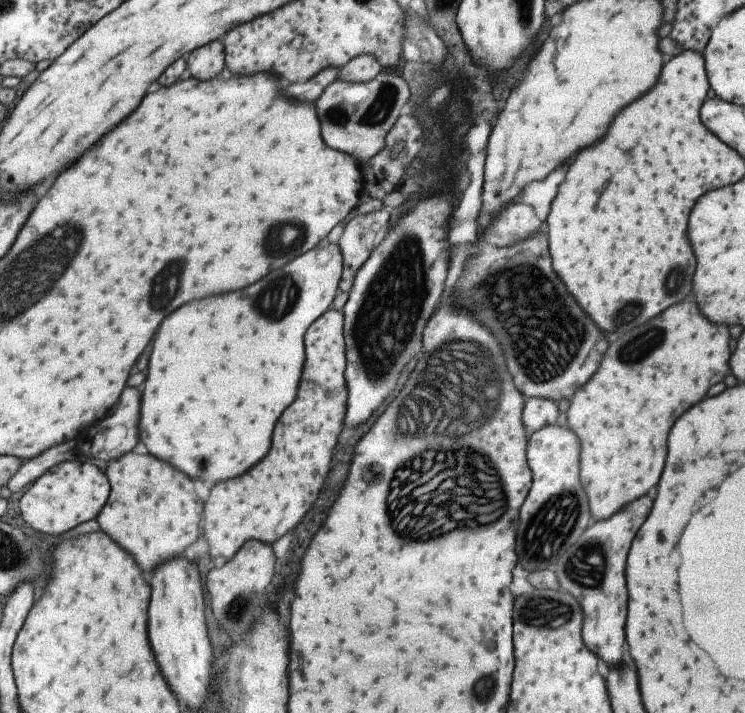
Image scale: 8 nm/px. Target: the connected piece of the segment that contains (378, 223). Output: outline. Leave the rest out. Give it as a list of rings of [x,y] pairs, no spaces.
[[[382,208],[366,214],[355,214],[341,231],[335,233],[334,239],[340,245],[342,256],[342,271],[338,280],[339,291],[349,292],[355,272],[361,268],[369,252],[386,234],[387,222],[389,222],[388,209]]]

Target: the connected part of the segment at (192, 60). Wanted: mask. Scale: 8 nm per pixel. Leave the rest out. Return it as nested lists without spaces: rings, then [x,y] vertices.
[[[209,42],[187,56],[187,70],[197,80],[211,80],[223,70],[223,46],[221,42]]]

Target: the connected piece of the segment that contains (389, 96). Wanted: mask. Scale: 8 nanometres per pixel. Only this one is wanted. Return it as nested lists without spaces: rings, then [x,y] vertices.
[[[399,70],[379,72],[375,78],[361,84],[333,82],[315,102],[321,140],[329,148],[345,152],[359,162],[369,160],[383,148],[385,136],[399,115],[406,110],[407,100],[409,90]]]

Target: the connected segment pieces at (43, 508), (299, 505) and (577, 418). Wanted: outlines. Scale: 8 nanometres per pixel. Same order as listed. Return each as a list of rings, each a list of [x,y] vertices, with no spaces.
[[[78,460],[58,462],[37,477],[23,492],[17,506],[23,522],[45,536],[57,536],[97,516],[108,501],[110,486],[105,473],[93,464]]]
[[[333,308],[327,309],[309,324],[303,336],[305,358],[299,388],[297,388],[297,398],[279,416],[273,428],[269,452],[257,466],[249,468],[249,472],[245,472],[243,476],[237,476],[227,482],[219,482],[211,488],[207,502],[203,504],[203,538],[207,540],[209,556],[231,560],[233,554],[247,540],[261,540],[263,544],[273,544],[277,538],[287,534],[305,516],[305,512],[317,498],[323,478],[329,472],[331,452],[335,448],[337,434],[341,430],[343,414],[345,414],[347,390],[345,390],[345,380],[343,380],[343,368],[345,368],[346,360],[342,332],[342,311],[333,310]]]
[[[693,302],[669,306],[663,314],[653,318],[643,330],[635,328],[605,350],[597,372],[578,388],[569,399],[566,426],[579,440],[579,482],[587,494],[587,504],[593,520],[605,520],[631,500],[643,496],[659,480],[665,438],[671,424],[689,406],[699,402],[711,384],[717,384],[729,372],[727,366],[727,328],[709,324]]]

